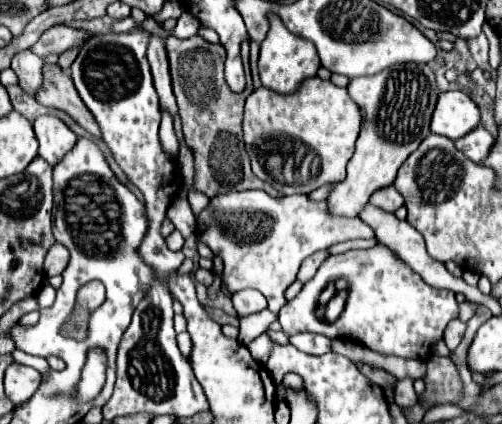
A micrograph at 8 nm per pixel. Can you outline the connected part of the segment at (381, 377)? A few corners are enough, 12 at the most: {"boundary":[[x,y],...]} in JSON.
{"boundary":[[361,364],[373,384],[383,389],[394,387],[397,381],[384,370]]}

